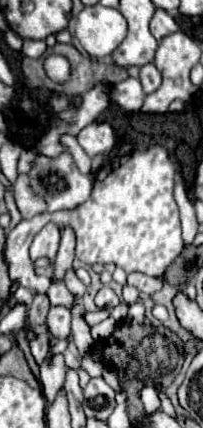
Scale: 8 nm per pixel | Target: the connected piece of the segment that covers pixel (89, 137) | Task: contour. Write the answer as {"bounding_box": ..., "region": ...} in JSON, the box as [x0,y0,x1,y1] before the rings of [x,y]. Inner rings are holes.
{"bounding_box":[77,122,115,158],"region":[[[93,122],[93,124],[85,126],[79,132],[77,142],[85,150],[85,154],[89,158],[93,158],[97,154],[109,152],[115,146],[115,134],[113,134],[113,130],[111,130],[109,124],[97,124],[97,122]]]}

